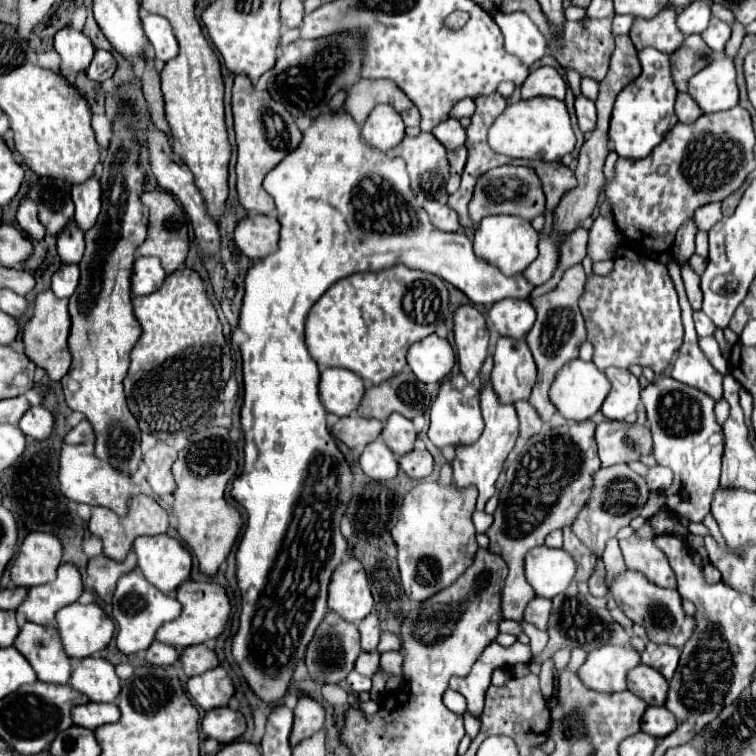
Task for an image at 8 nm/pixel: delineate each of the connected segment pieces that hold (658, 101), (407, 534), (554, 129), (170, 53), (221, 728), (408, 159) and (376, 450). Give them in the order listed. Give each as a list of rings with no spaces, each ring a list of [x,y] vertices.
[[[645,48],[638,53],[638,58],[641,60],[641,76],[619,92],[609,128],[609,140],[613,150],[621,158],[633,160],[647,158],[651,150],[663,140],[663,136],[677,124],[677,116],[673,110],[677,88],[673,84],[669,56],[655,48]]]
[[[421,482],[405,496],[401,518],[393,526],[391,536],[399,552],[397,562],[401,584],[411,600],[421,602],[433,596],[433,592],[439,592],[439,588],[447,588],[473,562],[477,552],[475,526],[471,522],[475,498],[475,486],[459,490],[453,484],[441,486],[439,482]]]
[[[537,96],[533,100],[521,100],[509,104],[505,112],[493,122],[489,130],[489,144],[495,152],[511,158],[529,158],[557,162],[575,148],[575,134],[565,102],[553,96]]]
[[[147,14],[141,22],[143,22],[145,36],[149,38],[149,42],[155,50],[157,62],[167,62],[167,60],[175,58],[179,46],[177,46],[177,38],[171,30],[169,20],[159,14]]]
[[[213,708],[201,720],[201,730],[207,738],[215,738],[221,744],[229,744],[239,738],[247,728],[247,722],[241,712],[231,708]]]
[[[421,132],[419,136],[405,136],[405,140],[397,148],[393,148],[391,156],[405,160],[411,178],[411,190],[415,194],[423,194],[429,200],[447,202],[447,152],[435,136],[425,132]]]
[[[381,438],[371,442],[363,450],[359,464],[361,464],[363,472],[373,480],[391,480],[397,476],[397,470],[399,470],[397,456],[385,446],[385,442]]]

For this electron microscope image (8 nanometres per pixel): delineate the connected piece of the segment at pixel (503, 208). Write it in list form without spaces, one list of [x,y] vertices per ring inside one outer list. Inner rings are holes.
[[[499,166],[489,170],[477,180],[475,194],[469,202],[469,218],[475,228],[485,216],[491,214],[515,214],[531,222],[535,216],[543,214],[543,210],[545,210],[545,196],[541,190],[541,182],[531,168],[523,166]]]

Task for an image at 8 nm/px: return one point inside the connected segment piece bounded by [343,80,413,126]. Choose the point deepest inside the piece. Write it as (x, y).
(366, 94)

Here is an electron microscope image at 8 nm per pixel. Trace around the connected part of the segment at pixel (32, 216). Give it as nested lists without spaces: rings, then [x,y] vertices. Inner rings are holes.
[[[23,198],[21,204],[19,204],[17,222],[19,222],[21,230],[23,230],[31,240],[41,242],[41,240],[47,236],[45,226],[43,226],[43,224],[39,222],[39,218],[37,218],[37,206],[35,206],[29,198]]]

